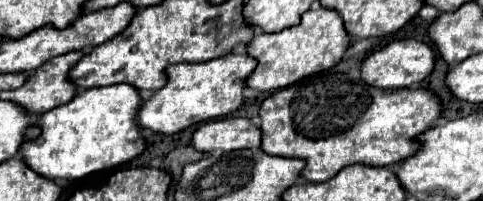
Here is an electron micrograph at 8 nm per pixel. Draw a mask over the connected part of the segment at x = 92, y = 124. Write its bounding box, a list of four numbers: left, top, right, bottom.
[22,84,146,180]

